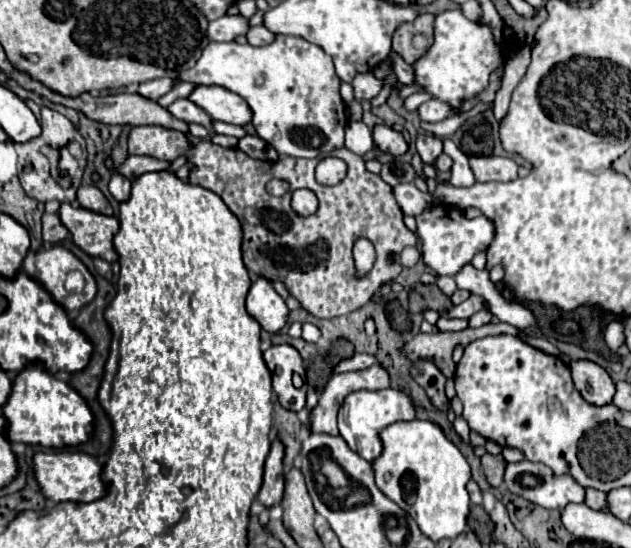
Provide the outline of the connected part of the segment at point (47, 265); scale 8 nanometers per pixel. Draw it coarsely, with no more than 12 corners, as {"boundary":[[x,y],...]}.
{"boundary":[[66,248],[36,252],[36,280],[70,310],[68,272],[82,272],[84,302],[96,294],[86,266]]}

